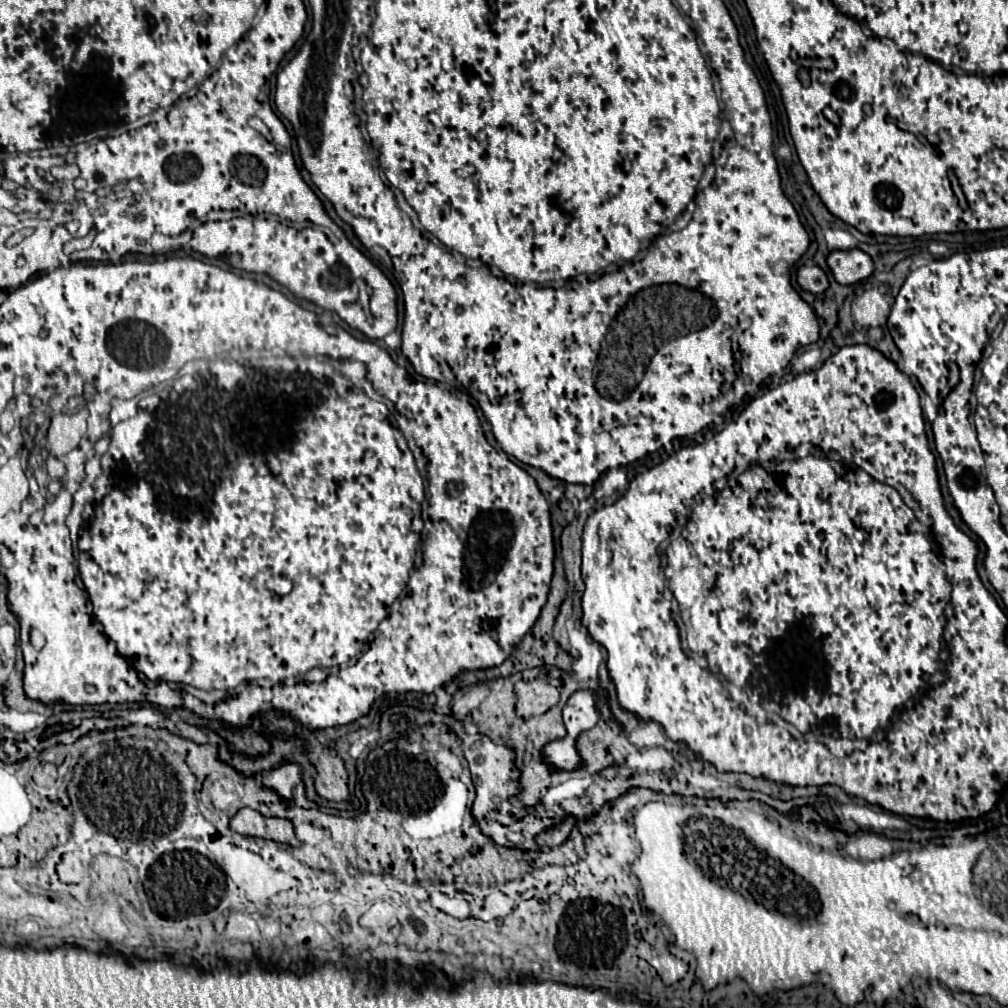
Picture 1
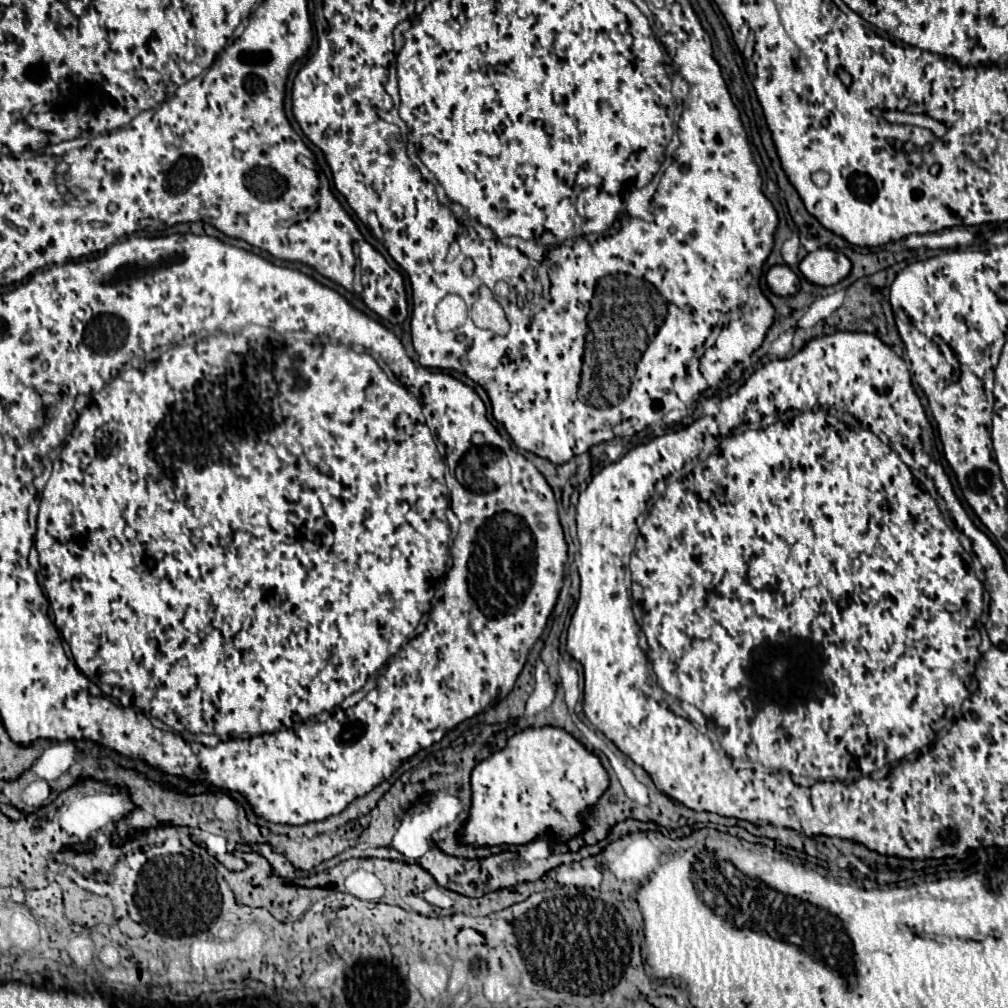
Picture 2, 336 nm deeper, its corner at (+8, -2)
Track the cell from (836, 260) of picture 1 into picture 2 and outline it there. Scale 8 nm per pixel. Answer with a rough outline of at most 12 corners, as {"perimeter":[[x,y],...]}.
{"perimeter":[[815,250],[799,270],[813,284],[833,286],[851,272],[841,252]]}

